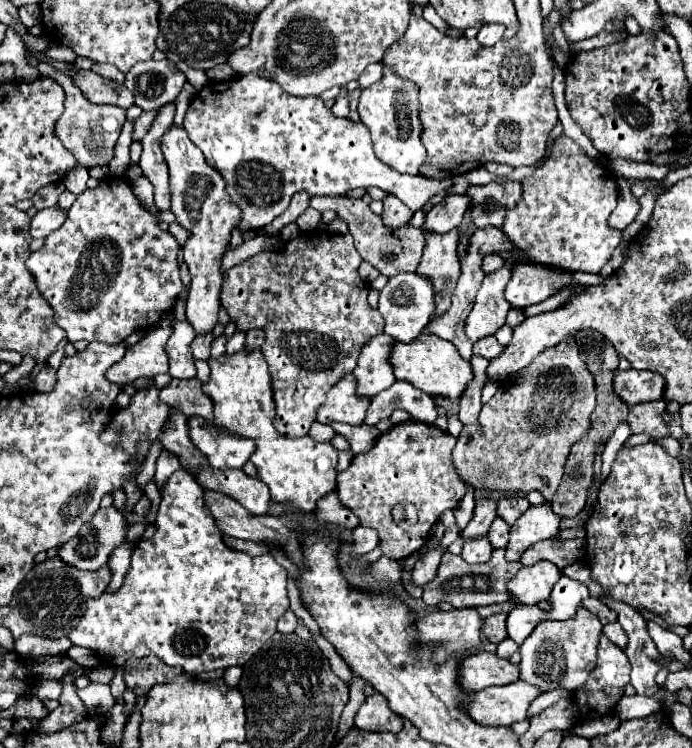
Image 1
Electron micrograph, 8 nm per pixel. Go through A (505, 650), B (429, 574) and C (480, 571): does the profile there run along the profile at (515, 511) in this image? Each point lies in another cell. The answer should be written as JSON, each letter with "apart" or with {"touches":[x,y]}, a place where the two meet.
{"A":"apart","B":"apart","C":"apart"}

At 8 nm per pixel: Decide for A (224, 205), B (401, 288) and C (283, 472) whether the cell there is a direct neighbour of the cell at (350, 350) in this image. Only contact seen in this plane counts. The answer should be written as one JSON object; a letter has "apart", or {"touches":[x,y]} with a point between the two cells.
{"A":{"touches":[220,289]},"B":{"touches":[382,318]},"C":{"touches":[275,403]}}

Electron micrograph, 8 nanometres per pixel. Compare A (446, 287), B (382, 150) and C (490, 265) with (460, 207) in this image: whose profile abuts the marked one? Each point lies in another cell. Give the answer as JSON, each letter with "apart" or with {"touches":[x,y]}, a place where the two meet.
{"A":{"touches":[441,233]},"B":"apart","C":"apart"}

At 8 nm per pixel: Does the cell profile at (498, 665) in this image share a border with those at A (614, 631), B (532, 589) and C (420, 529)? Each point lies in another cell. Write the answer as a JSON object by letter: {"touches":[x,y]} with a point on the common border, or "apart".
{"A":"apart","B":"apart","C":"apart"}

